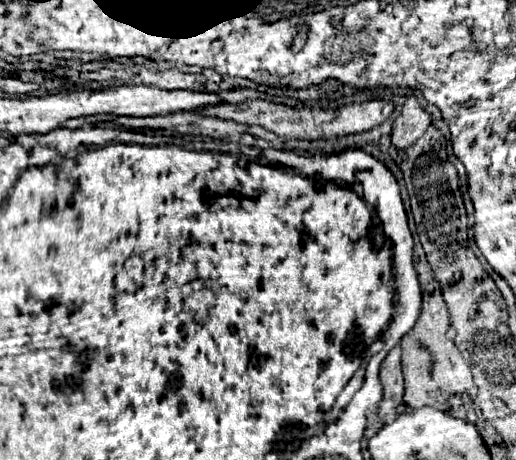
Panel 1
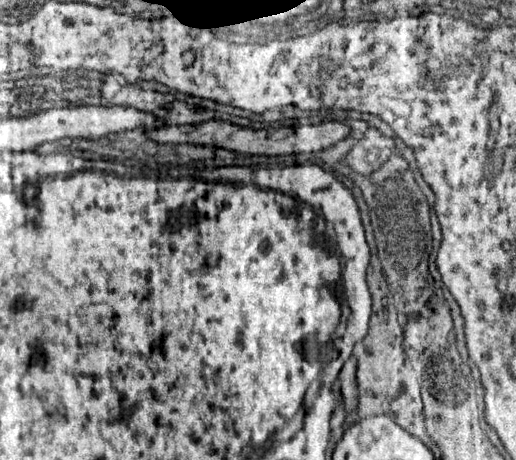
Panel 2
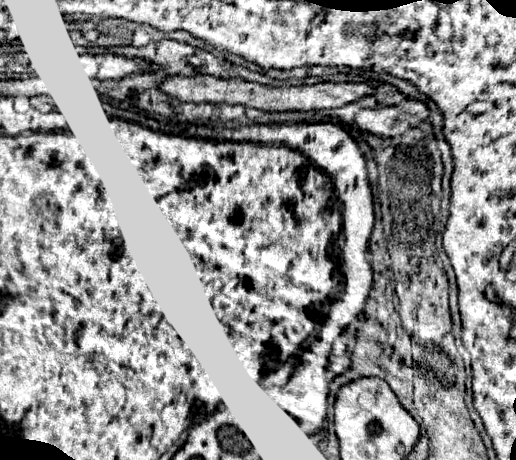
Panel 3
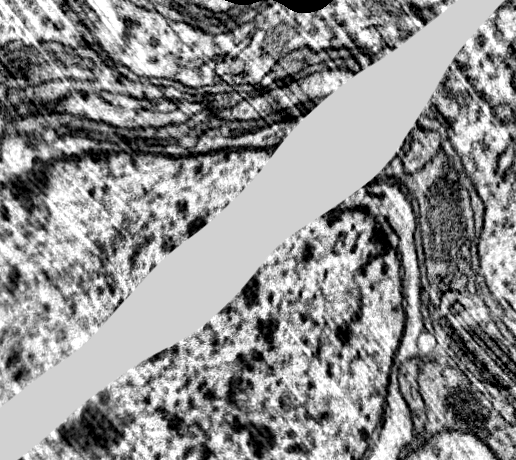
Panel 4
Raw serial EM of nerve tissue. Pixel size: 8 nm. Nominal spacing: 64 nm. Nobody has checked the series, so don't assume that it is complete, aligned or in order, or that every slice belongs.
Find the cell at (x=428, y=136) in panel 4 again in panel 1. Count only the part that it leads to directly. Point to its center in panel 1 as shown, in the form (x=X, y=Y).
(x=411, y=125)

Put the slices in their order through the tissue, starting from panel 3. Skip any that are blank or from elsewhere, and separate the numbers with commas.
3, 2, 1, 4

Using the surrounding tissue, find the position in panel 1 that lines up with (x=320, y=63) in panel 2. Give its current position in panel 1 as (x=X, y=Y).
(x=356, y=37)

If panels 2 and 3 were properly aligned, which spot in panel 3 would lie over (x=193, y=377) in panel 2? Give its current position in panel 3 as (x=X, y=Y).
(x=160, y=335)

